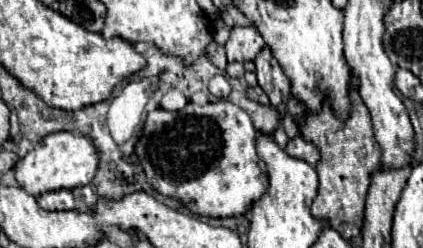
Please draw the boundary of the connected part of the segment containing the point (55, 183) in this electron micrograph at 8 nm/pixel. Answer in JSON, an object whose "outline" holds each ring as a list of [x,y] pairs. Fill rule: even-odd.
{"outline":[[[52,132],[44,136],[32,152],[18,160],[16,180],[28,194],[40,196],[40,192],[50,192],[52,188],[76,188],[90,184],[96,176],[98,166],[100,152],[88,136],[76,132]]]}

